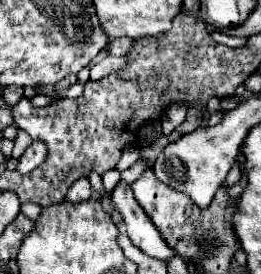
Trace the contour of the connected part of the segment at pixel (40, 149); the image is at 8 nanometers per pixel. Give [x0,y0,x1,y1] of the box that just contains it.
[16,141,46,173]

